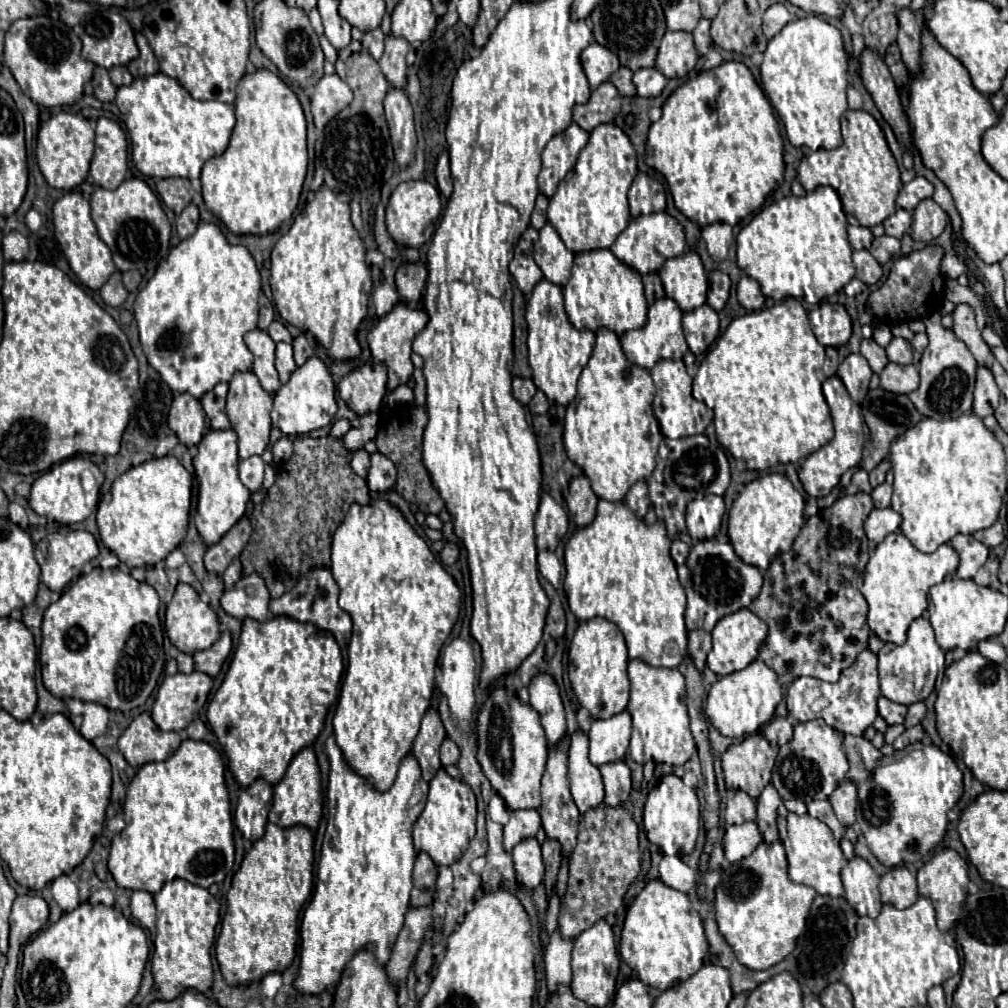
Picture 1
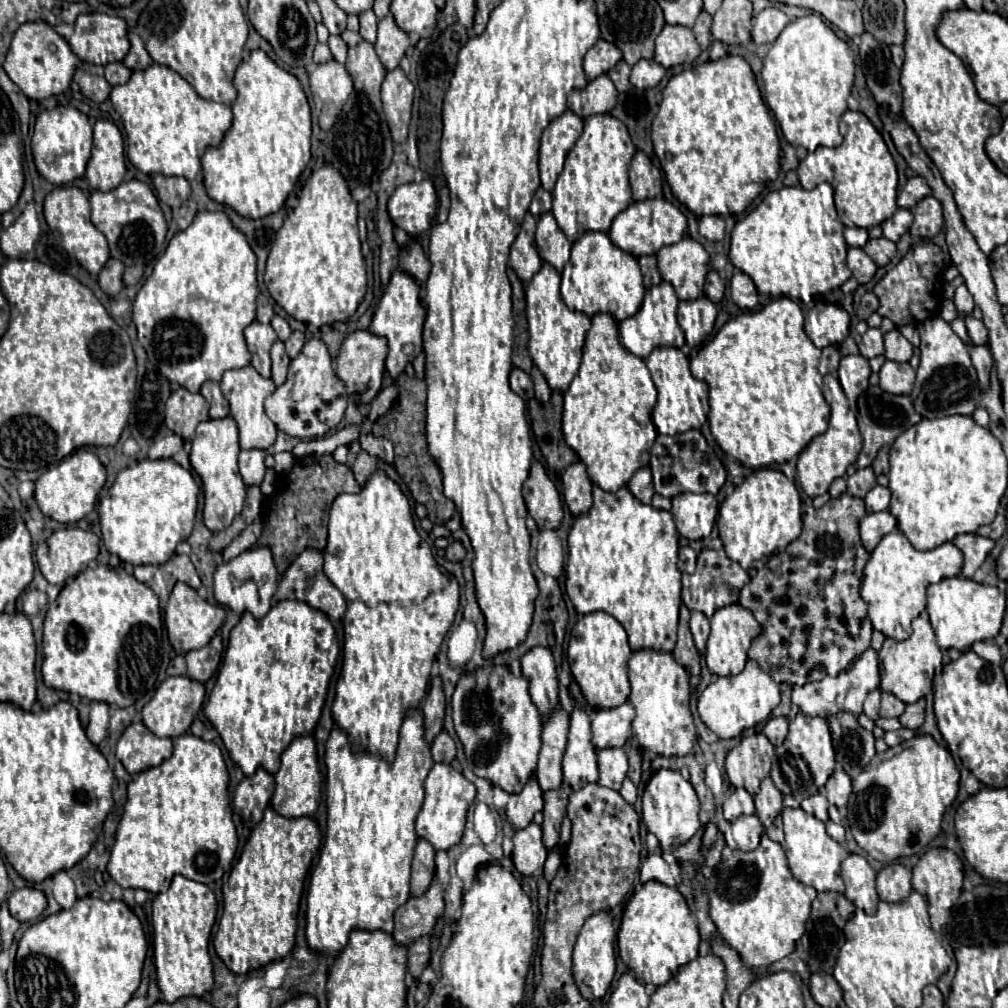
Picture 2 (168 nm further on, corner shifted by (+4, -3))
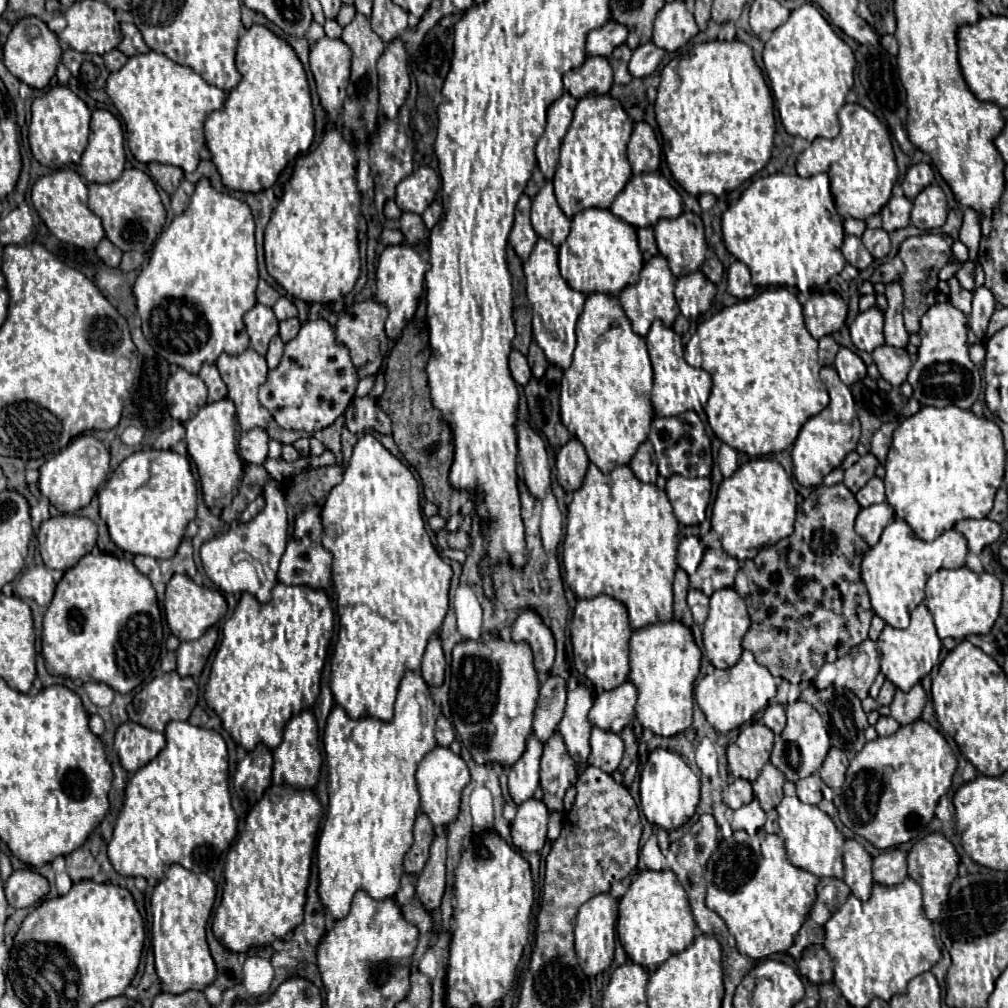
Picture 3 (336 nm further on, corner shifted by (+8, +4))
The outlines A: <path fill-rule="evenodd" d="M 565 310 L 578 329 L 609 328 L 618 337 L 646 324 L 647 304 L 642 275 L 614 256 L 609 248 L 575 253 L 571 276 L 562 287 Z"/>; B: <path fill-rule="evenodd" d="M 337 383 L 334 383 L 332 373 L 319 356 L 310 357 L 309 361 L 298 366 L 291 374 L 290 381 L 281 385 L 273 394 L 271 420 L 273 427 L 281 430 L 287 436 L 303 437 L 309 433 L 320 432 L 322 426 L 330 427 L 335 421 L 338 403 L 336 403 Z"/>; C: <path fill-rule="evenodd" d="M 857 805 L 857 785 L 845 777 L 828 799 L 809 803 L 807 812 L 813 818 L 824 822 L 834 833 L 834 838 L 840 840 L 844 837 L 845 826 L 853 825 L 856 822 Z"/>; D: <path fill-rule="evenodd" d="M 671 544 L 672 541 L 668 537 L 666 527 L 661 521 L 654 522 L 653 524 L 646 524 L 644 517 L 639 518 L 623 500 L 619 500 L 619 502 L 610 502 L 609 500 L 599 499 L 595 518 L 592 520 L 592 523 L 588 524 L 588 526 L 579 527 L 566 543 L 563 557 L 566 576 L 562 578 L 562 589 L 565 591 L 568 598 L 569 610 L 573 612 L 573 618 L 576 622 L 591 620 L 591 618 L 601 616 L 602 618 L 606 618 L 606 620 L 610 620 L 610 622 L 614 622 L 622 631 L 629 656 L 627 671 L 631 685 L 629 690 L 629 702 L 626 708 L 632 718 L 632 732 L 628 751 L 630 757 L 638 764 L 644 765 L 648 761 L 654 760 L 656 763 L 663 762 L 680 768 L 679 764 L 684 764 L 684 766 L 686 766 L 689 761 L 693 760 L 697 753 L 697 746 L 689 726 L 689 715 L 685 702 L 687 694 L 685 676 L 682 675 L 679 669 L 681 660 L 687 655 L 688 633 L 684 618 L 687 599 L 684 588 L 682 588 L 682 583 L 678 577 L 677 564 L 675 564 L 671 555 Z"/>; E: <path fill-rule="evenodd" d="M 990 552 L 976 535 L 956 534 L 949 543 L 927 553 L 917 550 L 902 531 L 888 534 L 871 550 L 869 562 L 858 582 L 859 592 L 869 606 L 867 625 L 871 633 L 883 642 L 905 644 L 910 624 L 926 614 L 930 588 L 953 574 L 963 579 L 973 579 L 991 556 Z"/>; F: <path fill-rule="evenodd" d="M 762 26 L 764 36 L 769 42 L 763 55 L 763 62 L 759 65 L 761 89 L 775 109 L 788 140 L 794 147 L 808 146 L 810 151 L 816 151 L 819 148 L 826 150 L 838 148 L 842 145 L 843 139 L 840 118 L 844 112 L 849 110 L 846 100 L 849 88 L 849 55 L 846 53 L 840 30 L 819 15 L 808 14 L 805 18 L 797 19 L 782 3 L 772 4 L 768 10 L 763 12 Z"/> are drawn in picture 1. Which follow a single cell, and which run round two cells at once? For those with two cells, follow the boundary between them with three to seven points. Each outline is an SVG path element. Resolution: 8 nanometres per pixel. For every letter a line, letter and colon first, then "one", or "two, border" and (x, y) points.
A: one
B: one
C: two, border (828, 799), (835, 816), (844, 827)
D: two, border (629, 659), (638, 658), (655, 666), (678, 668)
E: two, border (948, 543), (958, 555), (958, 564), (954, 573)
F: two, border (796, 19), (789, 21), (769, 41)

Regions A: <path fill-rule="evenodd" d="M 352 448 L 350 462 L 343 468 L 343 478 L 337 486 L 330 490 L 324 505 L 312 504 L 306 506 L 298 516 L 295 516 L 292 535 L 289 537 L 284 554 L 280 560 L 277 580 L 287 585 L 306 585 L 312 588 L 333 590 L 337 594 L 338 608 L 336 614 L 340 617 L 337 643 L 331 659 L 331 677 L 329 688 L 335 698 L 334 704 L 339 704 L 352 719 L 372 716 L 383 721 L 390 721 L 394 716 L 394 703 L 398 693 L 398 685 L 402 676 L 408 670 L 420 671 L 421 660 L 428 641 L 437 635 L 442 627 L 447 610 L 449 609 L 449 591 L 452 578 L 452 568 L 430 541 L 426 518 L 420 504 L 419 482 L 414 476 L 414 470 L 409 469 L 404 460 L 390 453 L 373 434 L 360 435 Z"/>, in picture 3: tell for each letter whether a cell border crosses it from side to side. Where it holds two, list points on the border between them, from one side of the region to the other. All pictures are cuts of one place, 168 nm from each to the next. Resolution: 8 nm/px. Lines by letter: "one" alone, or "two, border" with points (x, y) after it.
A: two, border (322, 506), (320, 513), (322, 525), (321, 543), (332, 556), (330, 564), (332, 589)

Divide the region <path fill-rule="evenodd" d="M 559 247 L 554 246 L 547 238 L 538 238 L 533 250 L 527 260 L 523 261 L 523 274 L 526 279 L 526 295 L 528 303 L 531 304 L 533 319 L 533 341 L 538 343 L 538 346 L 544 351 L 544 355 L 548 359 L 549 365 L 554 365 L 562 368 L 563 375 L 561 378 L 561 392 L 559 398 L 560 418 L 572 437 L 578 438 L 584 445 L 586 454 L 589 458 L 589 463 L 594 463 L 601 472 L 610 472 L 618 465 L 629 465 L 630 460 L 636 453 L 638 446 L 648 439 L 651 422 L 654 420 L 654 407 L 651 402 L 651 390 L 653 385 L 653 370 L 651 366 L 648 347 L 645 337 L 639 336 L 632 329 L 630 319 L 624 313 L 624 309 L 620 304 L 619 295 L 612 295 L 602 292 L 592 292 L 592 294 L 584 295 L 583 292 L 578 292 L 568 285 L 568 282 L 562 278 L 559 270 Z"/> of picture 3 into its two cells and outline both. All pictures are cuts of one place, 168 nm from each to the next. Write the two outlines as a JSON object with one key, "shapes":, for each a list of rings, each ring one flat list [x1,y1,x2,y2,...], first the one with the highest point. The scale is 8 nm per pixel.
{"shapes":[[[538,238,527,260,523,261,526,295,531,304,533,341,544,351,549,365,566,370,572,364,576,348,575,326,582,313,586,295,568,285,559,270,559,247,547,238]],[[592,292,592,294,586,295,586,301,580,317,575,326,576,332,576,348,573,353,572,364,566,370,563,370,561,378,561,392,559,398,560,418,567,430,569,430,572,437,578,438,582,445,584,445,586,454,589,458,589,463,594,463,601,472,610,472,618,465,629,465,630,460,636,453,638,446,648,439,649,430,651,428,651,422,654,420,655,413,654,407,651,402,651,390,653,385,653,370,651,366,650,356,648,353,648,347,646,345,645,337,639,336,638,333,632,329,632,323,630,319,624,313,624,309,620,304,619,295,612,295,602,292]]]}

